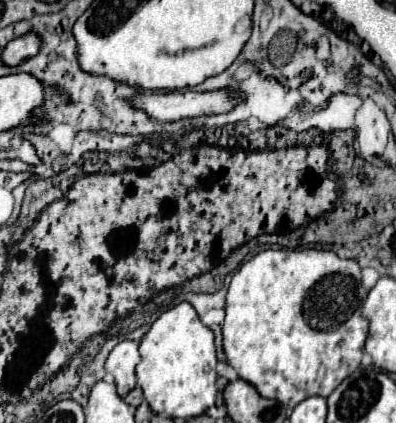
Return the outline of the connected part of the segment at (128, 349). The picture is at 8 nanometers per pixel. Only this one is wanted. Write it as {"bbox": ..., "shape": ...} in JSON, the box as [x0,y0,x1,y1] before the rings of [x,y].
{"bbox":[105,341,139,397],"shape":[[[121,341],[109,353],[105,369],[113,375],[117,393],[125,397],[135,387],[135,367],[139,363],[139,343],[137,341]]]}

